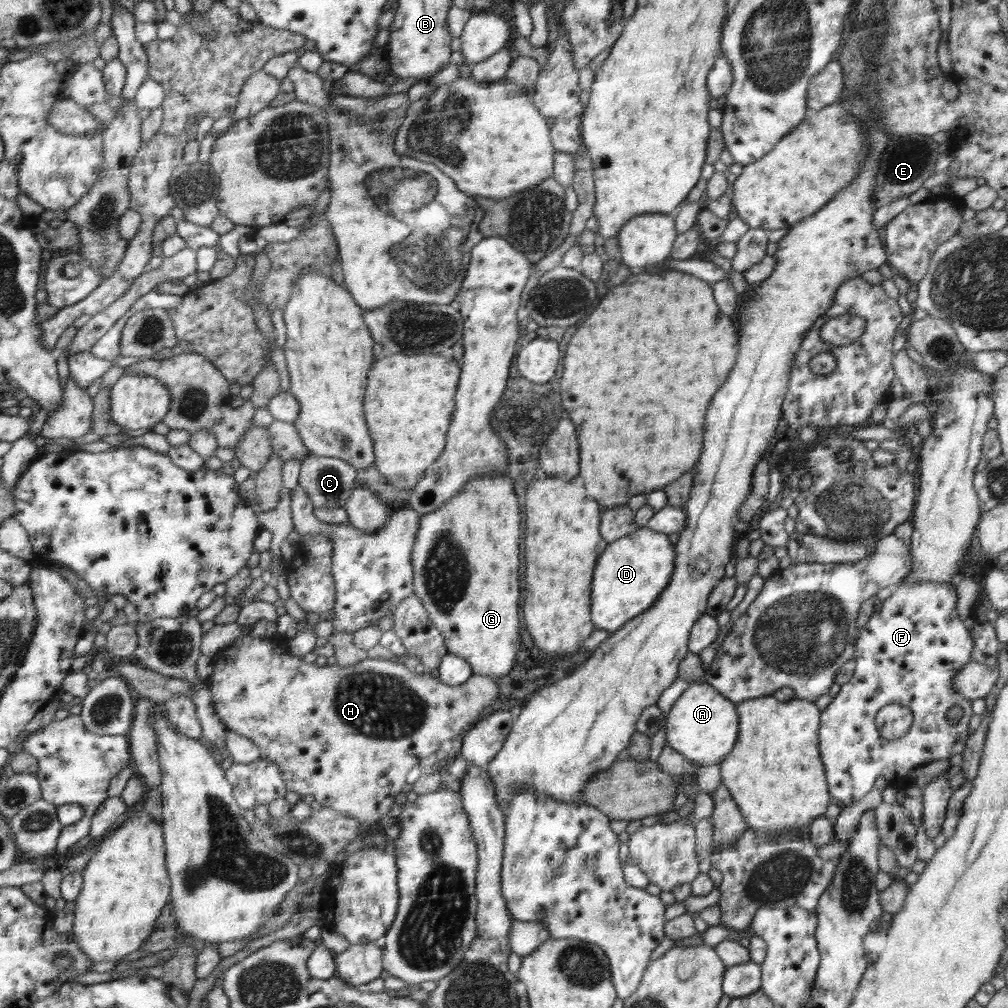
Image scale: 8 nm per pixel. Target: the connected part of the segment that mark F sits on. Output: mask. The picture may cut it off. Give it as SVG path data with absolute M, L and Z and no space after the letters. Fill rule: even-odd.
M921 582L914 584L901 583L896 586L892 595L884 600L880 612L875 612L867 620L865 627L860 630L859 638L855 642L854 662L856 662L856 670L854 670L851 680L840 687L840 691L834 696L832 702L824 708L824 726L819 726L819 749L824 750L823 765L828 766L827 785L831 786L832 798L836 798L839 805L852 804L854 800L860 800L866 792L870 792L872 784L874 784L878 778L882 779L883 785L896 786L896 784L898 784L896 778L906 778L908 774L911 774L914 768L922 767L934 761L950 759L956 754L961 754L966 748L966 741L970 735L968 733L968 723L970 717L973 715L971 707L972 701L962 696L953 686L953 682L955 681L956 674L959 673L964 665L967 665L971 661L971 655L974 653L975 641L971 637L971 628L969 624L964 623L958 617L958 613L956 612L956 600L958 600L956 586L937 582ZM892 703L898 703L909 708L913 714L913 723L904 736L888 740L880 736L874 719L881 708ZM952 706L960 706L964 712L962 719L960 719L956 725L952 725L946 718L946 712L948 712Z

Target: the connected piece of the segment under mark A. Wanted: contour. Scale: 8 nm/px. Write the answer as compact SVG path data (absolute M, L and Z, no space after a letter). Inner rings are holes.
M694 682L672 705L666 728L666 740L676 752L700 765L714 766L731 753L739 740L738 706L707 682Z

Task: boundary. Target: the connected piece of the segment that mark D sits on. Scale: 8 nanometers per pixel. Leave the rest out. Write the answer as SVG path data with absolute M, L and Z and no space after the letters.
M640 527L635 533L628 534L627 537L620 538L618 541L612 542L612 546L608 546L608 554L604 554L604 558L600 558L600 566L596 566L596 582L592 582L592 622L596 622L596 626L600 626L602 630L618 630L624 622L632 620L635 616L646 612L647 608L650 608L652 604L656 602L656 599L661 596L663 590L668 586L670 577L674 572L675 567L675 545L668 540L668 535L654 530L646 530L644 527Z

